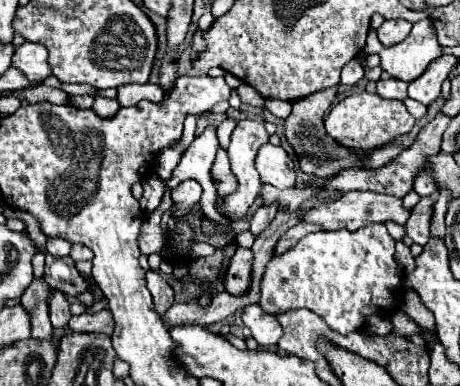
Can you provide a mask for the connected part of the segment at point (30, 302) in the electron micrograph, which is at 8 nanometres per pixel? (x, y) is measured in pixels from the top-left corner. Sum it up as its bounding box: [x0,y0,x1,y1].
[21,278,53,340]

